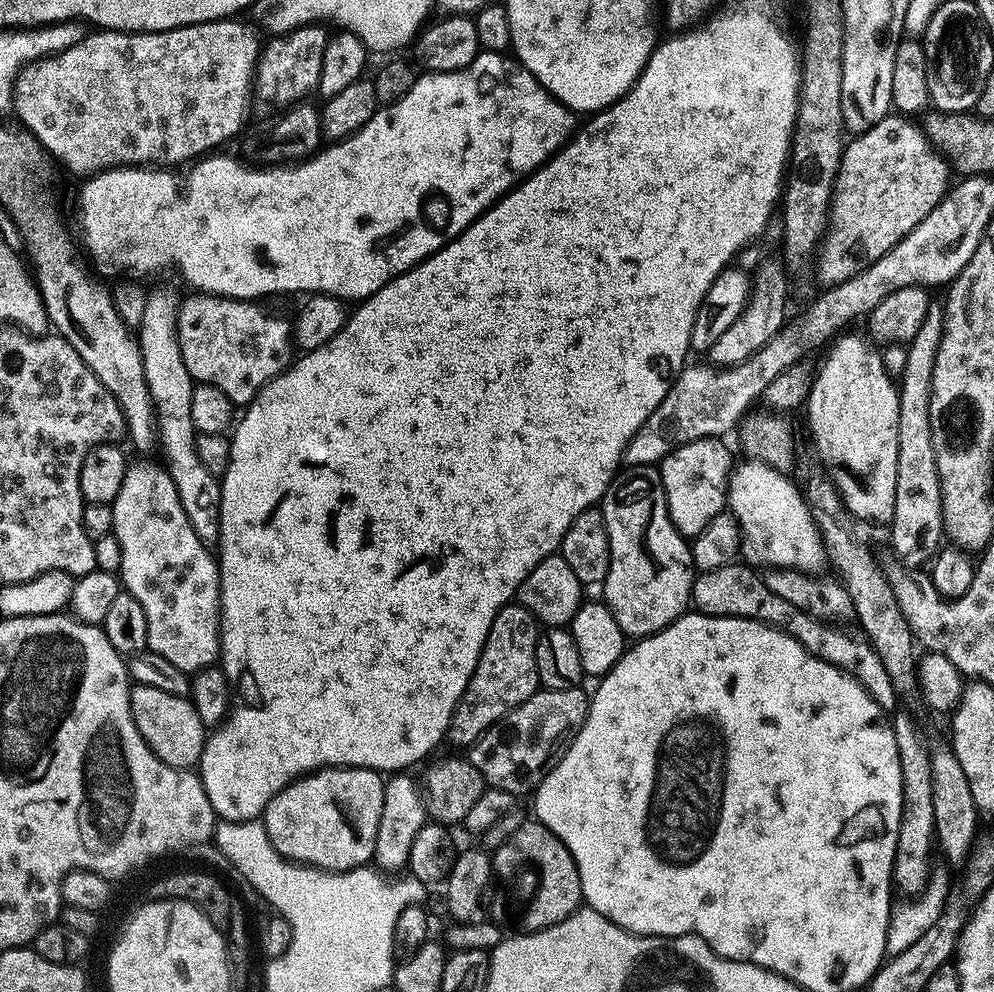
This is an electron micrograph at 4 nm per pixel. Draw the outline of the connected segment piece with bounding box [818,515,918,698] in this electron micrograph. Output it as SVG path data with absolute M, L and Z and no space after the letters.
M825 515L819 521L818 527L820 529L820 537L824 540L824 549L827 557L836 563L837 568L842 572L840 574L842 583L847 588L850 598L854 602L854 610L856 611L856 620L860 628L865 632L867 643L872 645L872 648L878 654L878 658L882 658L882 666L886 666L886 674L890 674L890 682L894 682L894 690L897 697L904 698L904 696L916 696L918 692L918 685L916 682L916 665L918 663L917 657L912 657L912 646L914 647L914 637L910 626L906 622L906 618L902 614L899 602L897 600L897 591L893 591L888 585L888 580L882 573L878 572L878 568L867 550L858 548L853 540L842 530L841 526L836 524L837 517L835 515Z

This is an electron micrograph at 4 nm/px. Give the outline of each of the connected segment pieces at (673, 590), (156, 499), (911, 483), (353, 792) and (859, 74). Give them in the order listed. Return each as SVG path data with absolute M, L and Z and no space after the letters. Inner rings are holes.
M656 470L645 472L648 472L644 476L645 482L652 485L641 496L619 500L608 494L602 501L612 551L610 570L602 585L602 600L628 638L652 636L685 615L692 598L694 579L690 544L670 518L664 487L659 484L660 473Z
M148 460L129 463L122 478L122 490L118 490L111 506L114 514L112 535L118 538L118 546L122 546L122 566L118 576L127 592L142 602L142 614L146 614L148 648L187 674L215 665L218 660L220 606L218 560L213 553L212 556L208 553L209 545L195 533L190 518L183 510L171 474L166 467L151 464Z
M929 307L918 334L907 345L906 366L898 384L900 413L898 414L898 482L894 490L894 518L890 525L892 548L905 564L920 566L924 556L937 551L944 531L941 516L940 479L934 462L934 444L930 438L928 414L929 390L936 350L944 328L944 310Z
M329 766L305 774L283 788L264 807L262 823L268 840L289 862L326 872L348 872L367 865L376 854L385 781L371 768Z
M852 8L852 12L848 12L848 52L842 50L842 118L844 119L845 129L849 133L861 134L866 132L873 128L881 118L889 115L892 108L890 82L894 82L894 54L896 53L896 48L900 45L902 37L905 35L904 23L908 19L910 19L910 12L904 8Z

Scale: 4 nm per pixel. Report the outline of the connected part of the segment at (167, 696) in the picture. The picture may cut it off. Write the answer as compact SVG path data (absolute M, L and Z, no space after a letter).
M136 684L128 693L130 698L130 714L134 718L134 726L138 726L138 734L146 742L146 746L166 766L181 770L192 770L199 765L200 755L204 752L206 725L187 695L167 693L156 686Z

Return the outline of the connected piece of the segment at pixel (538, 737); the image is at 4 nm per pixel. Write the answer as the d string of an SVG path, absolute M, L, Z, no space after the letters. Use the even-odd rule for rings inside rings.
M583 687L567 688L566 690L554 690L544 688L537 690L529 700L522 702L510 714L501 718L492 728L489 728L475 744L470 748L470 759L478 774L482 774L485 785L490 788L501 788L513 794L519 793L520 768L516 764L508 764L507 756L516 752L519 748L524 750L524 780L529 786L535 786L544 778L546 772L551 772L552 765L564 754L564 749L572 742L572 737L580 731L584 725L584 719L588 716L590 703L589 693Z

